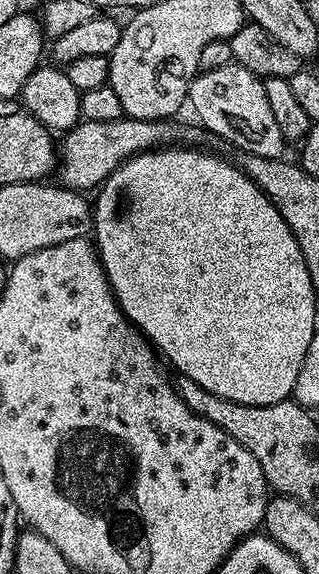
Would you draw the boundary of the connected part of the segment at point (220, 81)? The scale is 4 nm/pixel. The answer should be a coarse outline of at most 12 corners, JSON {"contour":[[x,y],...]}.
{"contour":[[230,63],[198,72],[188,104],[234,150],[287,148],[264,80]]}

